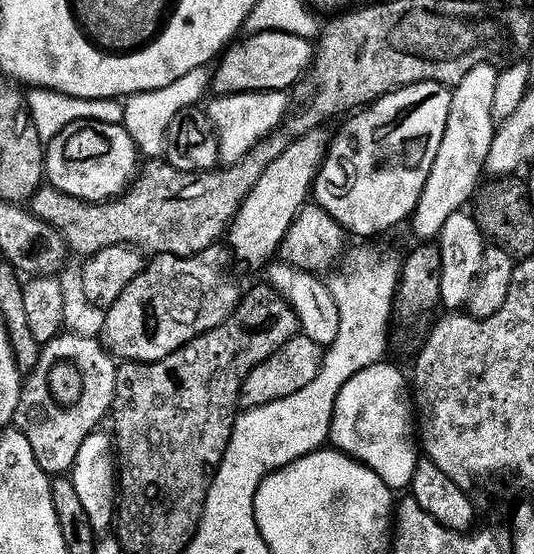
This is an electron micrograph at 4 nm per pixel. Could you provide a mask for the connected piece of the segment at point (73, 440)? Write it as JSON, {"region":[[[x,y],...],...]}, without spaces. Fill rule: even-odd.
{"region":[[[90,345],[67,353],[73,355],[55,357],[45,383],[39,383],[45,385],[43,399],[32,399],[28,404],[31,421],[25,439],[39,467],[51,477],[64,476],[74,468],[87,437],[110,416],[117,399],[117,367],[105,352]]]}

